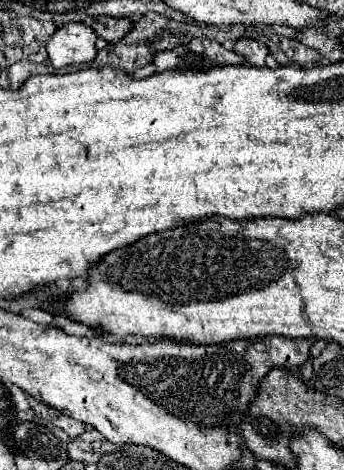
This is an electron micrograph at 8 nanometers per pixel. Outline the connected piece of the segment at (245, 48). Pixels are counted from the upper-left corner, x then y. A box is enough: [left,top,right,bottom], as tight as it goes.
[235,39,269,67]

